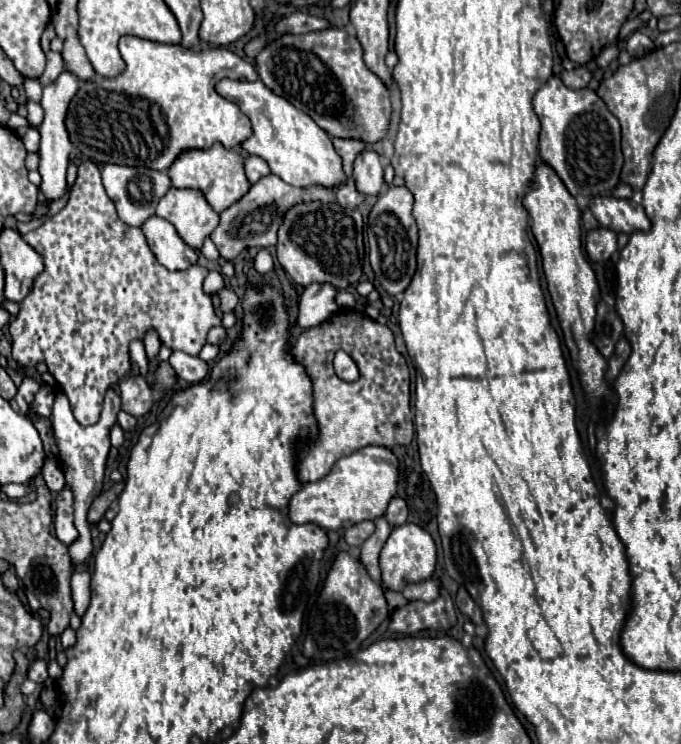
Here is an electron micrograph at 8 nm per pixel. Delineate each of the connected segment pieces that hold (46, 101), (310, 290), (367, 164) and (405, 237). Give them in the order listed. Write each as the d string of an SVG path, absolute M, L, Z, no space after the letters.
M64 69L56 81L52 81L48 87L44 87L44 95L42 95L42 109L44 109L44 121L40 125L40 135L42 135L42 143L40 143L40 175L42 175L42 193L50 199L58 199L62 197L64 189L66 189L66 167L70 163L68 155L72 151L72 143L68 139L66 133L66 125L64 125L64 117L66 117L66 109L72 101L72 97L78 91L78 77Z
M314 283L306 287L298 303L298 325L302 329L310 329L328 321L328 317L332 317L338 311L334 295L336 289L332 285Z
M362 151L354 163L354 185L362 195L378 195L384 185L382 159L374 151Z
M390 187L384 195L378 197L376 205L368 217L368 257L374 269L380 287L390 295L396 297L406 291L414 273L416 273L416 245L418 245L418 227L412 217L412 203L414 197L406 187Z

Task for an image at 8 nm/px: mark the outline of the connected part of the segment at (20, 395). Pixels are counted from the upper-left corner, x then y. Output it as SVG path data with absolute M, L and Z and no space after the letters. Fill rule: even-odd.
M24 377L22 383L18 385L18 393L16 393L14 399L18 403L18 409L24 415L28 415L28 407L30 407L30 403L32 403L32 399L34 399L34 395L36 395L38 389L40 389L40 381L36 381L32 377Z

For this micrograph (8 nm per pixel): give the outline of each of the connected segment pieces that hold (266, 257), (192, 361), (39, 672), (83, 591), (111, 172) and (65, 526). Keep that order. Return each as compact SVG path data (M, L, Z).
M260 249L258 255L256 255L256 261L254 261L254 267L260 275L268 275L272 271L272 257L266 249Z
M174 351L168 361L170 361L172 369L176 371L176 375L180 379L184 379L186 383L190 383L190 385L204 381L208 377L208 371L210 371L206 361L202 361L200 357L186 355L182 351Z
M36 659L28 667L28 679L36 683L44 683L48 679L48 663L44 659Z
M76 565L72 575L72 599L74 611L82 617L90 601L90 569L88 565Z
M104 165L102 167L102 183L106 195L114 201L118 217L132 227L142 227L148 217L154 215L158 201L170 189L170 177L164 171L152 171L144 167L126 167L126 165Z
M66 487L56 497L54 529L56 529L56 537L64 545L72 545L72 541L76 541L76 537L78 537L78 531L74 527L74 517L72 517L72 491L70 491L70 487Z

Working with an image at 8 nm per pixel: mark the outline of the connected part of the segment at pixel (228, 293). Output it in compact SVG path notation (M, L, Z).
M222 289L222 291L218 291L218 297L220 297L220 309L222 309L224 313L236 309L236 305L238 305L238 295L236 295L232 289Z

